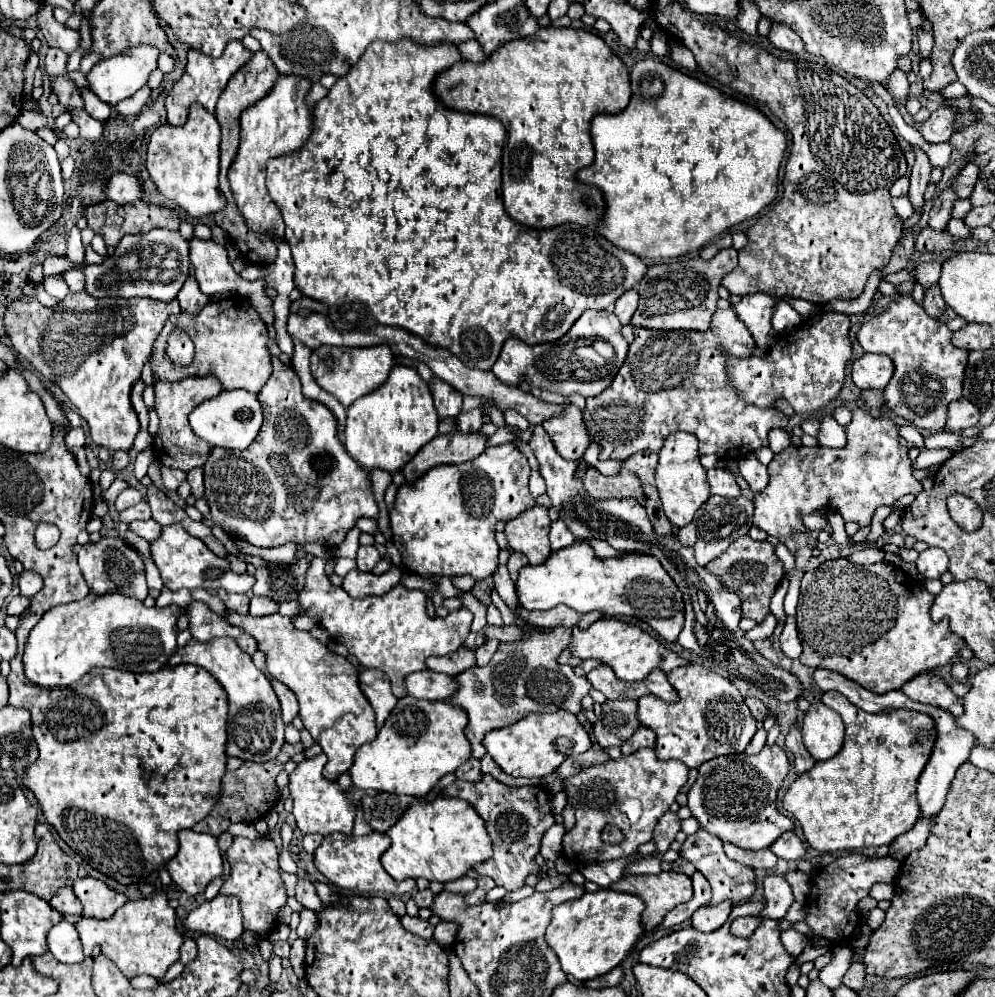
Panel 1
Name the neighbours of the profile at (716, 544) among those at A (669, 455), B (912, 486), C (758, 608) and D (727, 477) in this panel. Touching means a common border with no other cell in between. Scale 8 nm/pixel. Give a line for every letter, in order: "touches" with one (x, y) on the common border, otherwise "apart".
A: touches (694, 513)
B: touches (753, 512)
C: touches (726, 548)
D: touches (726, 497)

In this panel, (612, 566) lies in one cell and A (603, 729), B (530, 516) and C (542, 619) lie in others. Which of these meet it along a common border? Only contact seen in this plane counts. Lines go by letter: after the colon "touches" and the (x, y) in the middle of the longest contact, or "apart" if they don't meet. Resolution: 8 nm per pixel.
A: apart
B: touches (542, 561)
C: touches (565, 605)

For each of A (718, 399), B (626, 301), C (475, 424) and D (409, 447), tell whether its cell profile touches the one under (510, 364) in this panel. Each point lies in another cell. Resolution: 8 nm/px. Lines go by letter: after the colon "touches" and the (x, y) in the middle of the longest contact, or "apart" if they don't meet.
A: touches (614, 377)
B: touches (617, 317)
C: apart
D: apart

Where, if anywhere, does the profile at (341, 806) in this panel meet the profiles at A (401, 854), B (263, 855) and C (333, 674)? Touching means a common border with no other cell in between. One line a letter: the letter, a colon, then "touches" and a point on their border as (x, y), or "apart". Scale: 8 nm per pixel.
A: apart
B: apart
C: touches (323, 769)

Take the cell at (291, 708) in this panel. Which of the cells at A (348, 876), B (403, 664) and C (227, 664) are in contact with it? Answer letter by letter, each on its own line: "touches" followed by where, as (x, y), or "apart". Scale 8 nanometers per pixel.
A: apart
B: apart
C: touches (278, 700)

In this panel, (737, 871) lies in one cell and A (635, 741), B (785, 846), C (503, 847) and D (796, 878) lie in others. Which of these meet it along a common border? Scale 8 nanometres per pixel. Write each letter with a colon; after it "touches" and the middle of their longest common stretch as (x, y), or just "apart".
A: apart
B: apart
C: apart
D: apart

